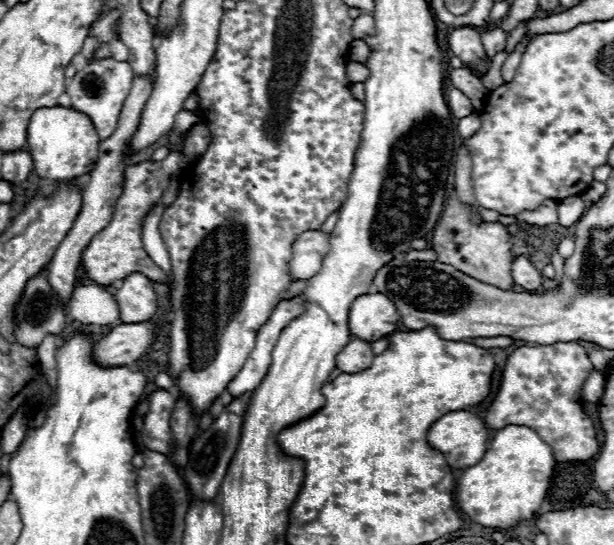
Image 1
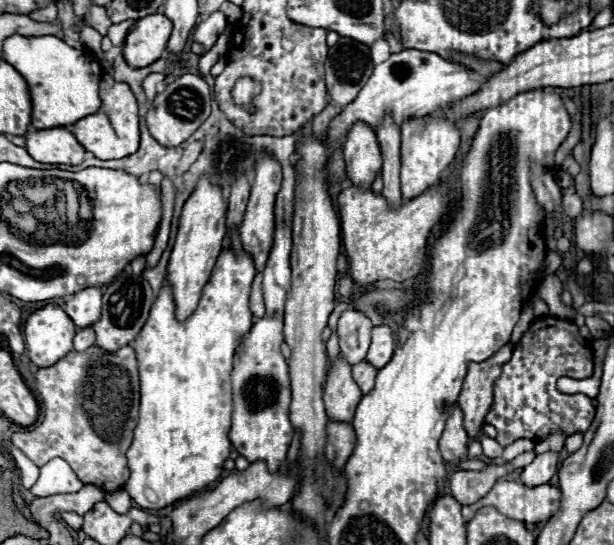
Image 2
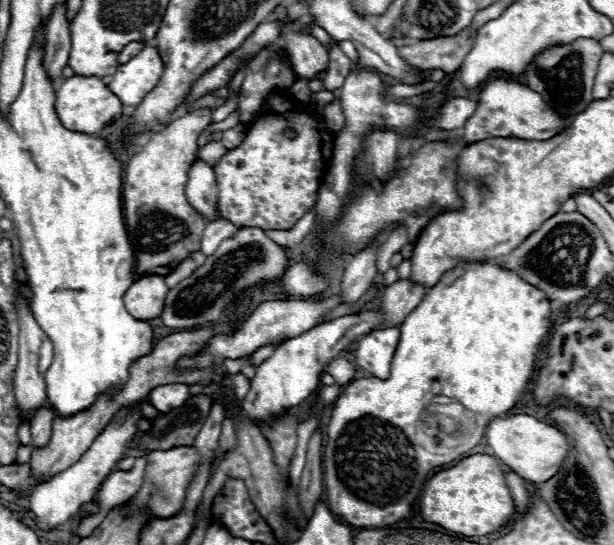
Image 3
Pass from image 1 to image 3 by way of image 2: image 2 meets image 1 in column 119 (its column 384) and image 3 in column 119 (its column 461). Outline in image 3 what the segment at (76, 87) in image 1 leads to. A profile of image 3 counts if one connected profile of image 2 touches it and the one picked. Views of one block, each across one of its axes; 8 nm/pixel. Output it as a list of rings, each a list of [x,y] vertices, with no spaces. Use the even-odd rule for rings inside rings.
[[[146,46],[130,62],[118,66],[118,70],[112,76],[112,82],[108,84],[108,88],[112,92],[116,92],[116,96],[120,96],[120,102],[124,106],[138,106],[144,100],[144,96],[158,84],[158,80],[162,76],[162,68],[164,68],[164,64],[162,64],[162,58],[160,58],[158,50],[154,46]]]

